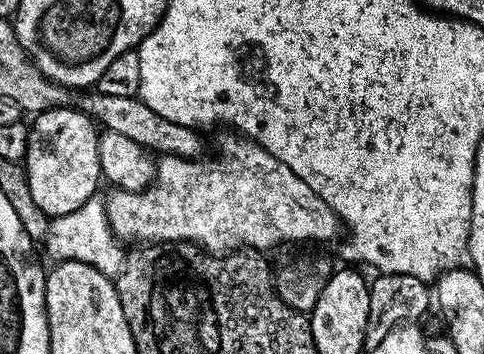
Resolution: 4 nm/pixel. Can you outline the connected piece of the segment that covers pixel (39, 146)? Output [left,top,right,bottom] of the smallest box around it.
[25,104,101,219]

